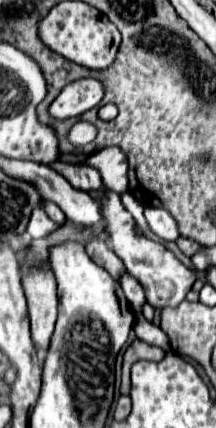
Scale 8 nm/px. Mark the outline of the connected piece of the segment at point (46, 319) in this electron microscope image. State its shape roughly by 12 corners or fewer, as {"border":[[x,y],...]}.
{"border":[[26,272],[32,340],[50,348],[56,324],[52,272]]}

